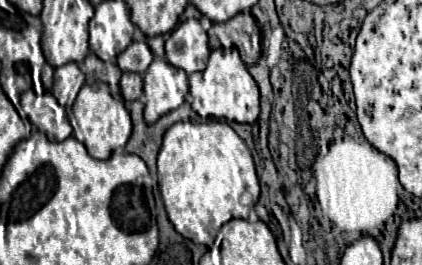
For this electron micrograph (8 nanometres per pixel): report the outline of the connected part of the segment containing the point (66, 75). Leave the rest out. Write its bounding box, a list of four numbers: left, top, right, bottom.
[52,64,84,108]

